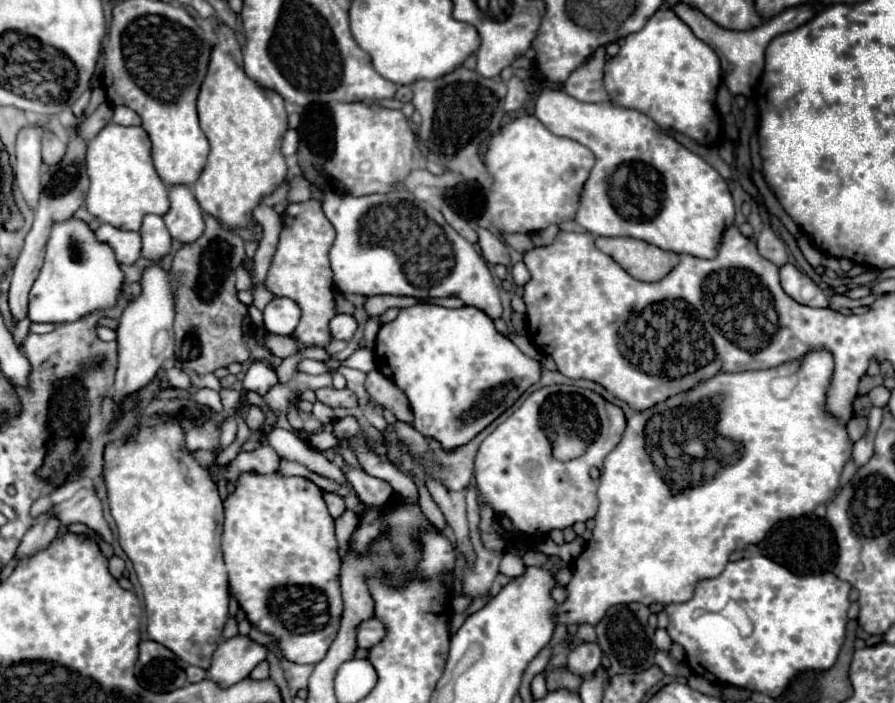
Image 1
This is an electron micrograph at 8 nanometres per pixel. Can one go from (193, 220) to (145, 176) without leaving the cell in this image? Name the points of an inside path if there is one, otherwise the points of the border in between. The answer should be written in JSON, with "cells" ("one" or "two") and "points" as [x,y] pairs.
{"cells":"two","points":[[163,217],[169,211],[170,208],[170,187]]}

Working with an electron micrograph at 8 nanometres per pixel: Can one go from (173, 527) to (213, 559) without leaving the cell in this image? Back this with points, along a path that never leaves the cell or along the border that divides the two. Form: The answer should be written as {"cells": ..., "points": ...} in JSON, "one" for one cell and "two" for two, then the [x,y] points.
{"cells":"one","points":[[189,546]]}

